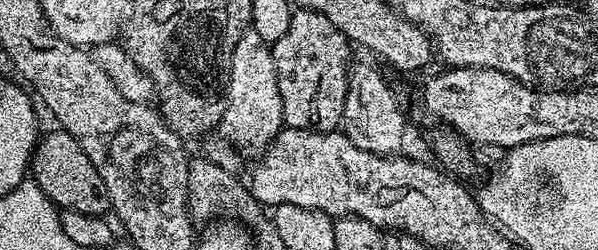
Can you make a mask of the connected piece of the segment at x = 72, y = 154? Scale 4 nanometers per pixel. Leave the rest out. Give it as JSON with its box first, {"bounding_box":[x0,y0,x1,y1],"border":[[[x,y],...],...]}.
{"bounding_box":[30,129,112,215],"border":[[[60,129],[54,131],[46,136],[44,134],[34,147],[30,160],[32,180],[43,189],[54,206],[62,210],[83,212],[85,215],[108,214],[112,203],[99,171],[91,165],[90,158],[70,134]]]}

